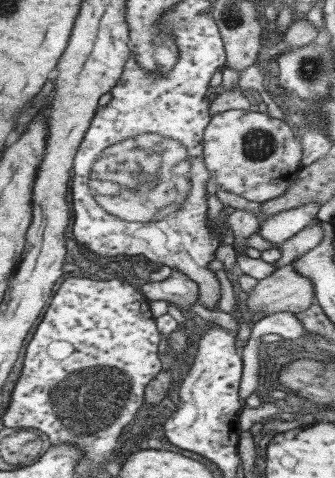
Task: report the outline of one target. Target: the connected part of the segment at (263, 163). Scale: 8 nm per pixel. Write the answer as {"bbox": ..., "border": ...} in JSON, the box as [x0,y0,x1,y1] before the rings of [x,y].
{"bbox":[201,109,302,204],"border":[[[227,109],[212,115],[204,128],[201,151],[204,166],[214,182],[224,191],[258,204],[274,199],[274,196],[285,192],[285,189],[292,185],[292,181],[301,171],[302,146],[300,146],[300,141],[294,140],[290,127],[285,122],[272,118],[267,113],[249,114],[247,110]]]}

